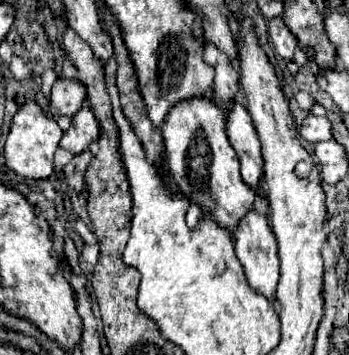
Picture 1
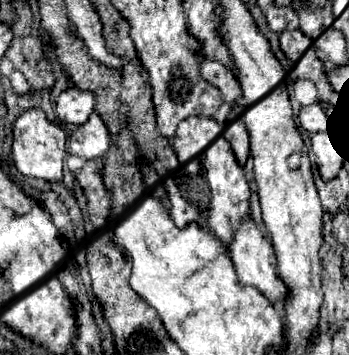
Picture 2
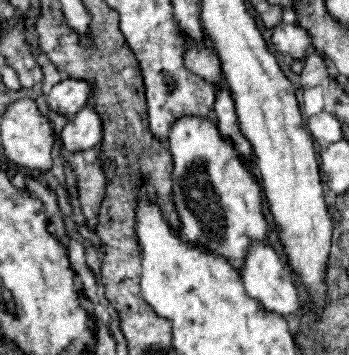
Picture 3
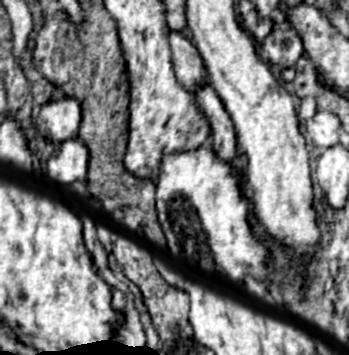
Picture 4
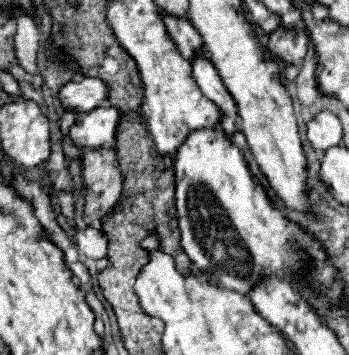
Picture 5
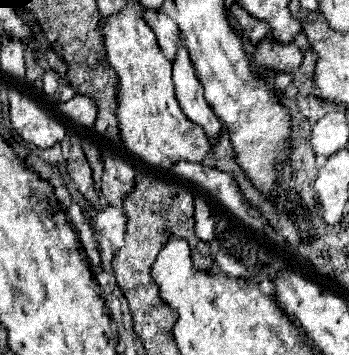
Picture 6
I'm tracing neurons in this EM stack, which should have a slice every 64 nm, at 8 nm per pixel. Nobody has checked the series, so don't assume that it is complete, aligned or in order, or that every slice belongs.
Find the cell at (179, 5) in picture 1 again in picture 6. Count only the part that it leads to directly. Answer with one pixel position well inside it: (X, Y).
(157, 134)

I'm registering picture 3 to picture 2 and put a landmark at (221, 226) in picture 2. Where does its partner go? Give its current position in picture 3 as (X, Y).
(229, 233)

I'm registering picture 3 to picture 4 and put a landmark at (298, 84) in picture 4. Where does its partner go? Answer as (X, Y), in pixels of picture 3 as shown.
(305, 79)

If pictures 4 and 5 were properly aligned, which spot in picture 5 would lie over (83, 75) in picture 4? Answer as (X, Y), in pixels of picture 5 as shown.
(92, 62)

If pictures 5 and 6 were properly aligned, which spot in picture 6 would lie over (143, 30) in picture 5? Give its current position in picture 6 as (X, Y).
(135, 38)

